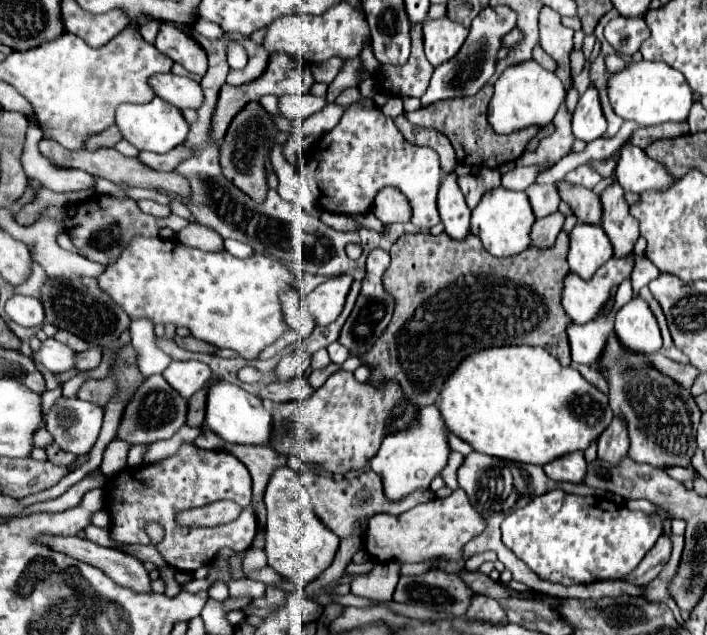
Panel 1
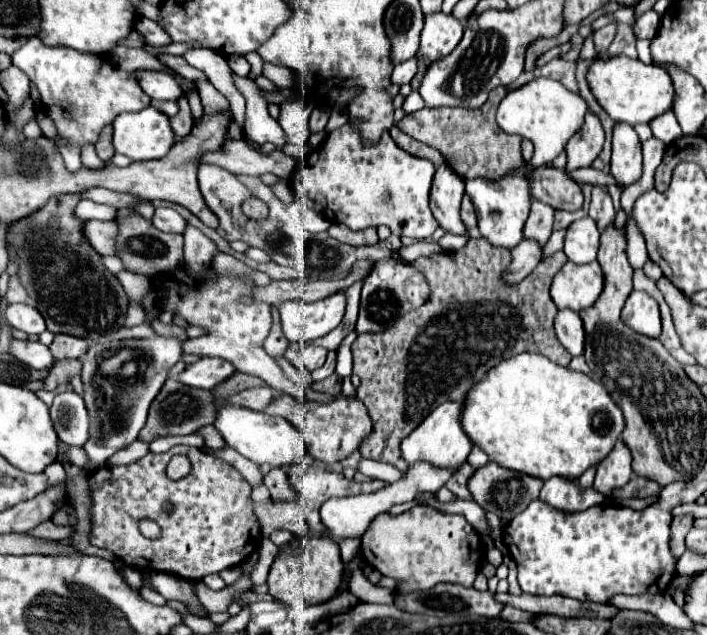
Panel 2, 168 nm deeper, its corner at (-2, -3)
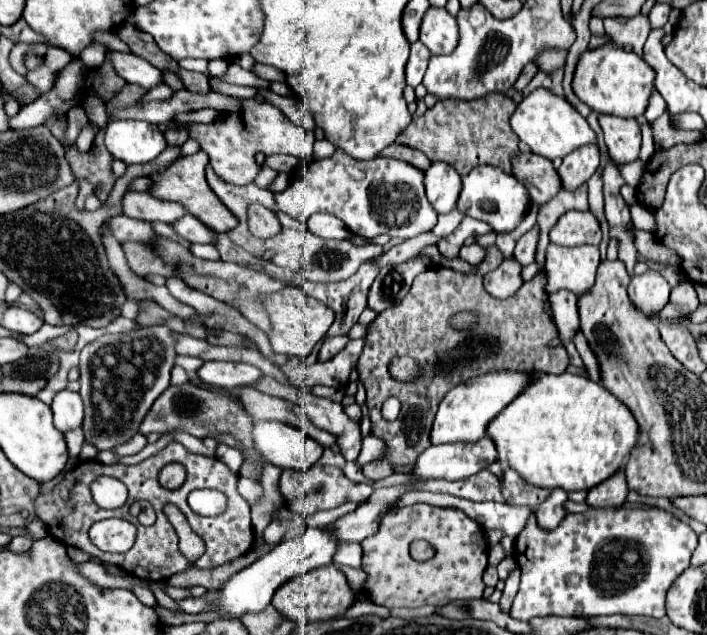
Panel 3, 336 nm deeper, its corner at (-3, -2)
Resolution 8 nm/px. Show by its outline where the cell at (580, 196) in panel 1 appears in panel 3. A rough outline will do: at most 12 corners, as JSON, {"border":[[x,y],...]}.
{"border":[[532,152],[512,162],[536,204],[546,204],[562,190],[550,160]]}

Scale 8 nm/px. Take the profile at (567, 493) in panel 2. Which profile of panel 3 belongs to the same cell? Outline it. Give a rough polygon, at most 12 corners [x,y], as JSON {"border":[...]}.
{"border":[[554,488],[536,510],[538,524],[548,530],[564,520],[568,500]]}

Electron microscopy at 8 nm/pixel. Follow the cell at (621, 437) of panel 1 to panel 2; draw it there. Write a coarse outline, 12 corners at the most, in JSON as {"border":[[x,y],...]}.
{"border":[[623,441],[601,461],[593,489],[603,497],[627,485],[631,453]]}

